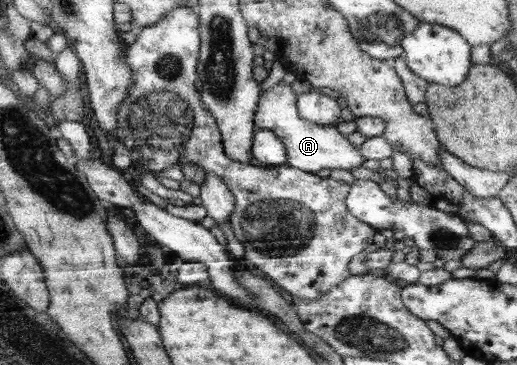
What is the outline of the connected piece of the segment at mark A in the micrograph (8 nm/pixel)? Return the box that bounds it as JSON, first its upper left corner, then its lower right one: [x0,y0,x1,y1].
[255,81,366,174]

